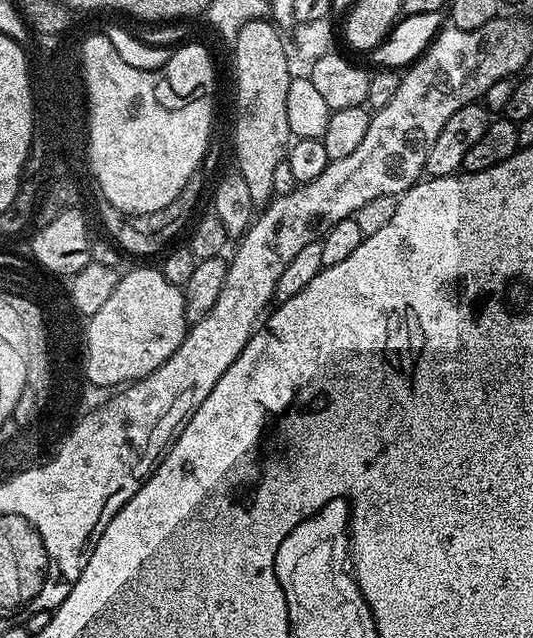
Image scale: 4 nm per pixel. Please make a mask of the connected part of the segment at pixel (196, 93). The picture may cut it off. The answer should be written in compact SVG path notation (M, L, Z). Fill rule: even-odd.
M102 31L92 32L91 37L87 36L82 43L86 46L86 73L90 73L90 94L94 97L94 169L98 169L97 192L102 192L107 203L112 208L119 209L122 215L160 211L180 196L193 173L203 168L202 160L210 145L210 128L214 125L214 61L204 46L182 43L178 57L170 57L168 63L164 63L162 73L151 75L138 73L138 69L126 69L126 65L122 65L122 61L114 57L114 49L110 49L110 45L102 41Z

